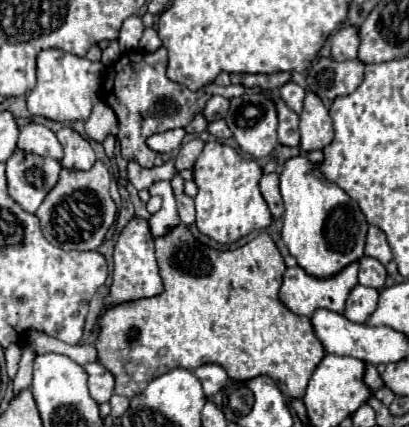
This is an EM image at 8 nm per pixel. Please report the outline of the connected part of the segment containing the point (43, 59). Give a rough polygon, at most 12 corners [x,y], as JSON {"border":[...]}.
{"border":[[62,49],[38,55],[28,111],[88,119],[106,67]]}

